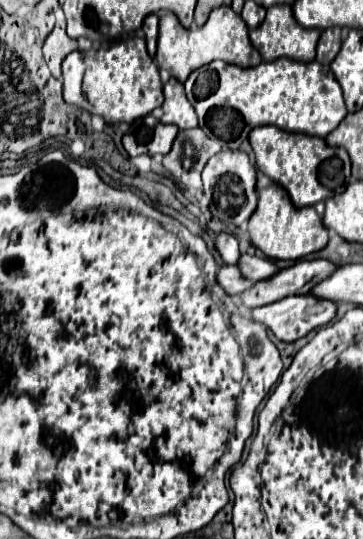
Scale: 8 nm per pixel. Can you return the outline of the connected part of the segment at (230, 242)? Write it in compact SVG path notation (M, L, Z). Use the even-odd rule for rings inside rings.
M218 233L216 239L214 239L214 247L220 253L220 257L222 257L224 263L236 265L236 259L240 257L240 251L238 251L238 241L232 235Z

